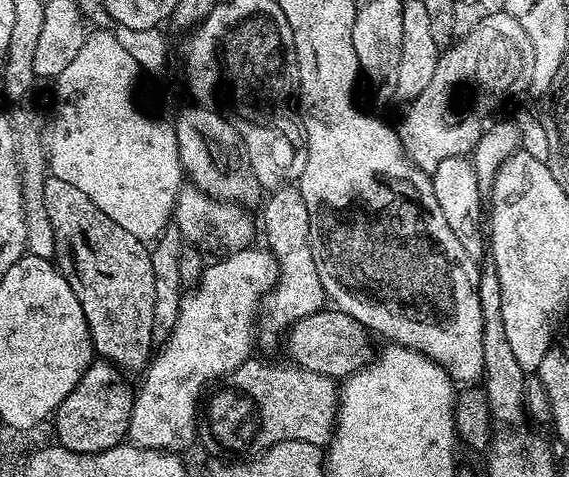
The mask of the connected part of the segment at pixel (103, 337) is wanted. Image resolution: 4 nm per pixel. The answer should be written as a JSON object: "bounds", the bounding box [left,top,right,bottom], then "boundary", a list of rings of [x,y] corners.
{"bounds":[45,175,157,373],"boundary":[[[48,175],[45,182],[45,210],[49,213],[49,222],[53,222],[54,263],[69,282],[73,294],[77,294],[77,302],[81,302],[81,310],[89,326],[94,355],[107,360],[124,373],[142,373],[153,356],[151,339],[156,339],[157,336],[153,330],[155,291],[151,248],[144,241],[129,234],[129,230],[117,226],[117,222],[113,222],[109,214],[97,210],[89,194],[81,194],[77,186],[61,182],[61,178],[53,175]]]}

